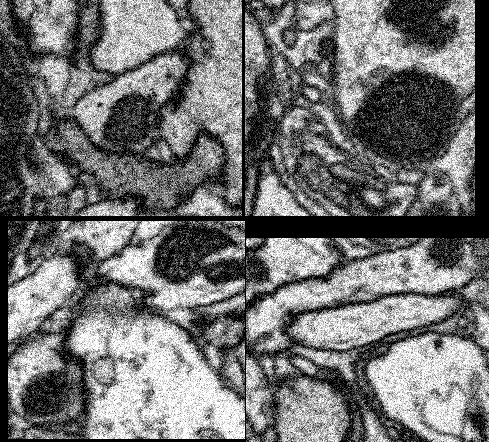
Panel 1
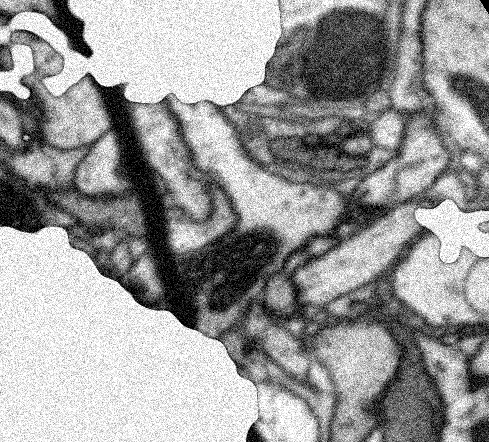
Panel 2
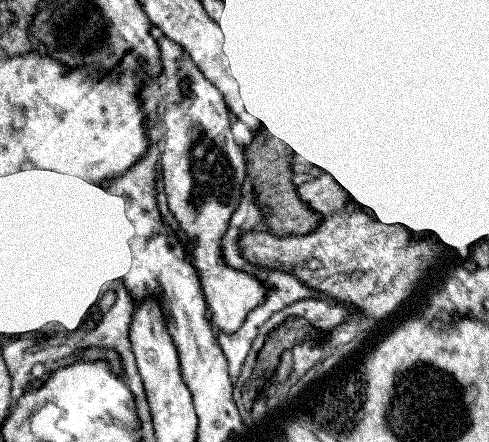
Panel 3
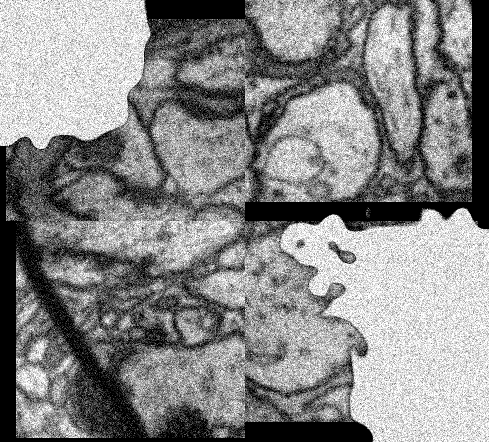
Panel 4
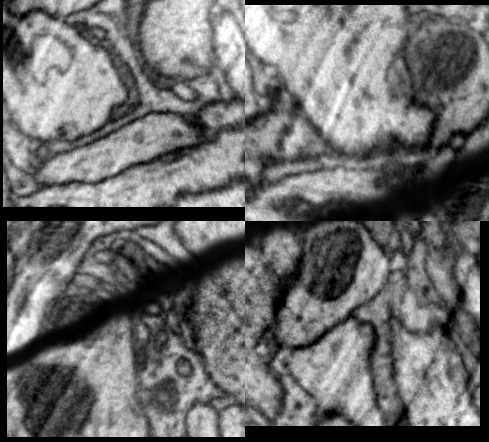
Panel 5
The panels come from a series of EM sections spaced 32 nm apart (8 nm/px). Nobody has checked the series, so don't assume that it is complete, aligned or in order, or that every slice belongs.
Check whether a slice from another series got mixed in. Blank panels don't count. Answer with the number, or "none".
none

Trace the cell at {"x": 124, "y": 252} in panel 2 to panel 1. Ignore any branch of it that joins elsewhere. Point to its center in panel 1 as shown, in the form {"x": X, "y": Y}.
{"x": 77, "y": 199}

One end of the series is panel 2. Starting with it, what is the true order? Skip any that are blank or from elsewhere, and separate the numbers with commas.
2, 4, 1, 5, 3

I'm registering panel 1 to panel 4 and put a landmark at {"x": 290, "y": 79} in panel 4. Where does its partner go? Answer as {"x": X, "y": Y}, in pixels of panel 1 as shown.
{"x": 364, "y": 417}

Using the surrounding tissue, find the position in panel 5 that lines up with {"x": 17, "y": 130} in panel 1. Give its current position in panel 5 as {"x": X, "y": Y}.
{"x": 442, "y": 243}

